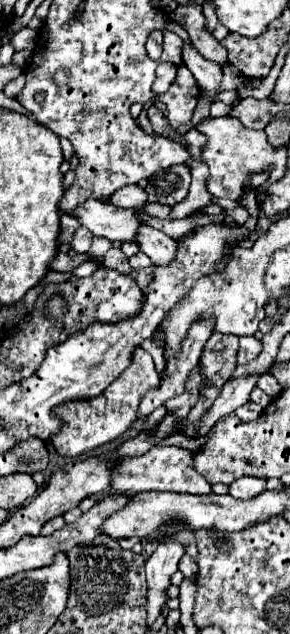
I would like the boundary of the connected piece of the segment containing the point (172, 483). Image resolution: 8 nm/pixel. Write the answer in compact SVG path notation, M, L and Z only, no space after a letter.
M161 446L161 448L151 448L139 458L121 458L115 460L115 468L111 468L111 488L119 492L129 492L129 494L139 494L145 490L159 490L159 492L179 492L179 494L209 494L211 484L203 480L191 468L191 456L195 456L193 450L185 450L179 446Z

